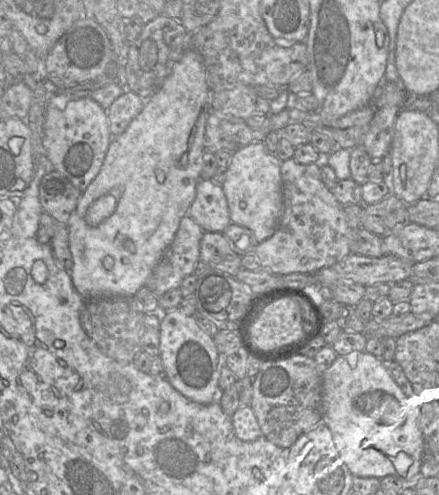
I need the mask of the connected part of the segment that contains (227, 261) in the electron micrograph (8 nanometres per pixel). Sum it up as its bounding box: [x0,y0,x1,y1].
[200,232,242,277]

